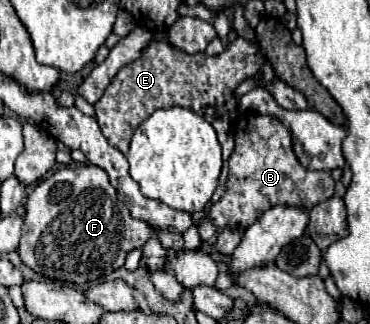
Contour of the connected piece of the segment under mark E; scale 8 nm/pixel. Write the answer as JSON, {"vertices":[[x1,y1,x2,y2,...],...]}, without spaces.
{"vertices":[[243,38,231,42,229,48,219,56,207,56,205,52,187,54,179,48,169,46,167,42,151,40,137,60,117,72,101,100,95,104,95,114,101,132,111,146,127,154,133,130,149,114,153,114,153,110,183,106,201,112,209,106,223,106,229,98,233,98,235,88,243,80,255,76,261,70,261,62,263,56,259,46]]}

